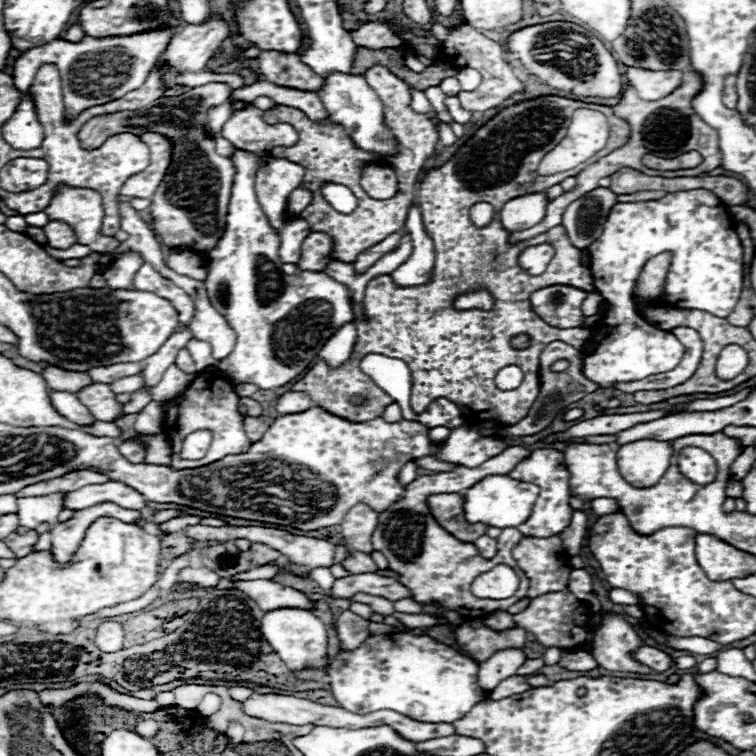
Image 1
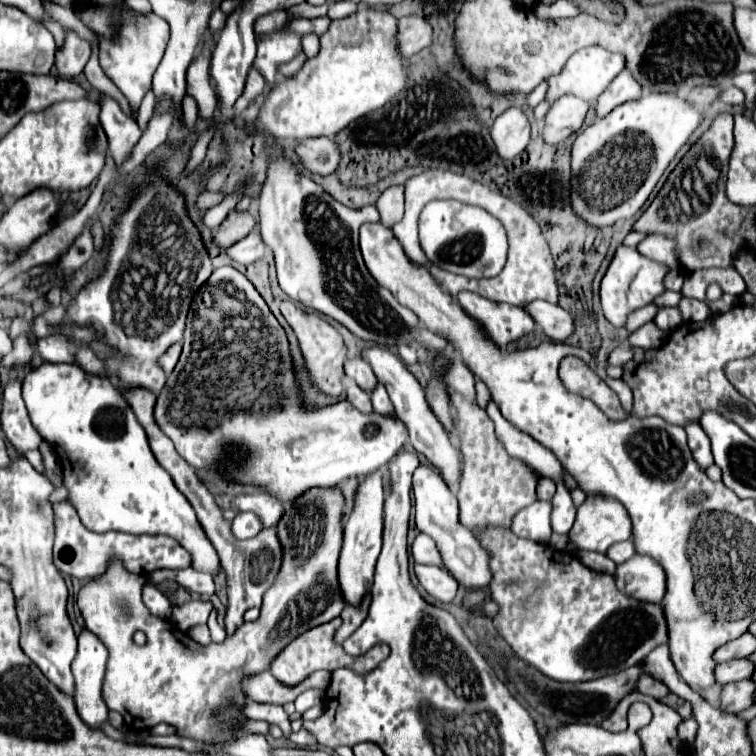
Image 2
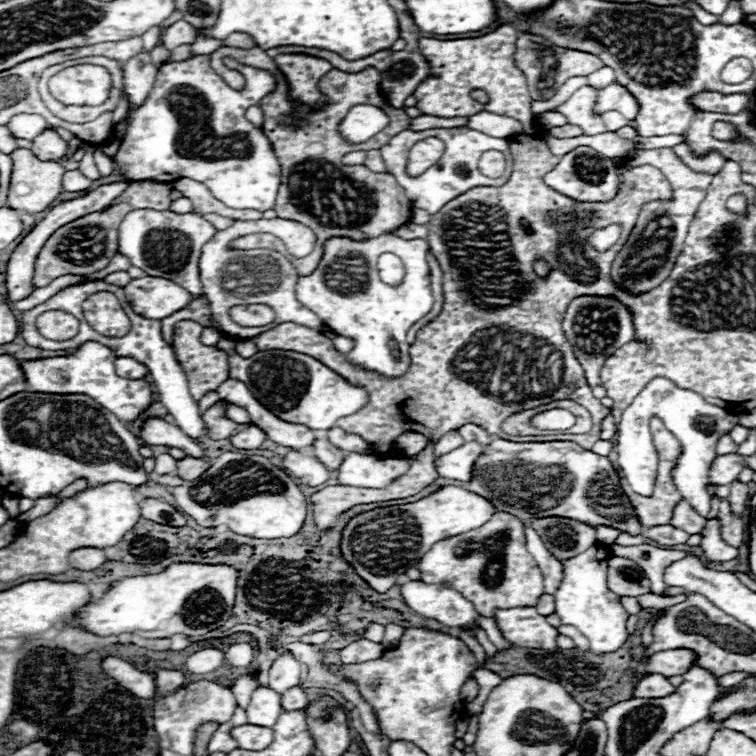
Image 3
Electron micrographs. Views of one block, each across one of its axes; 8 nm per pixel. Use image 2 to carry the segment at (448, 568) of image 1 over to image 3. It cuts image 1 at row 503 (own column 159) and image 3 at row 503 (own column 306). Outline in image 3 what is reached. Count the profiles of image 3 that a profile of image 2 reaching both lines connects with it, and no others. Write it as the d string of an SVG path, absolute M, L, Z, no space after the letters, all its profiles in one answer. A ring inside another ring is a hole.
M442 486L418 502L358 514L342 532L340 552L348 562L354 564L360 578L368 580L368 584L382 594L396 584L396 576L400 572L416 568L432 544L478 528L480 524L488 522L494 512L496 508L492 508L492 504L482 496L458 486Z

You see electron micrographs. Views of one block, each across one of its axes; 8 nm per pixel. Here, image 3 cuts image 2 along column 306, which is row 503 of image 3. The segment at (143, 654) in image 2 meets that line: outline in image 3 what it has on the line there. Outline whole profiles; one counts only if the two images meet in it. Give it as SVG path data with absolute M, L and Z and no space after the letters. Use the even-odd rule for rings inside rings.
M494 438L472 466L468 490L484 496L496 510L510 512L526 522L562 516L590 526L612 526L620 532L642 532L608 456L584 450L576 442L510 442Z

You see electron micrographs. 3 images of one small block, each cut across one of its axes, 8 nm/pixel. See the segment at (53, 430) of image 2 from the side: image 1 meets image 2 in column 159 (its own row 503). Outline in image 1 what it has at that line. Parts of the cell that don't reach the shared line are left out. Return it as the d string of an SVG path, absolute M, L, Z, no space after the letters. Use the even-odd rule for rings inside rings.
M490 474L462 494L464 496L464 518L470 524L482 522L486 526L496 526L496 528L514 528L528 520L528 516L532 514L532 506L538 498L538 492L540 488L536 488L536 484L520 482L510 476L502 476L502 474Z

